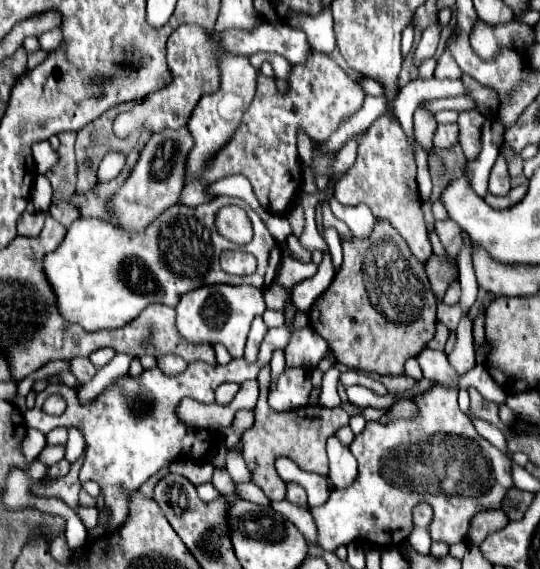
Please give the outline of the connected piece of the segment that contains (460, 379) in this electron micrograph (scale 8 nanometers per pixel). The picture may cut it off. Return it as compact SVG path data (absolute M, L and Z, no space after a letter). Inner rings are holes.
M424 348L420 354L418 354L418 362L422 366L422 372L424 372L424 378L428 378L432 384L440 384L440 386L454 386L458 390L462 388L468 388L470 386L470 380L480 380L480 374L486 374L486 366L484 364L476 364L468 374L458 374L444 352L438 352L438 350L430 350L430 348Z

